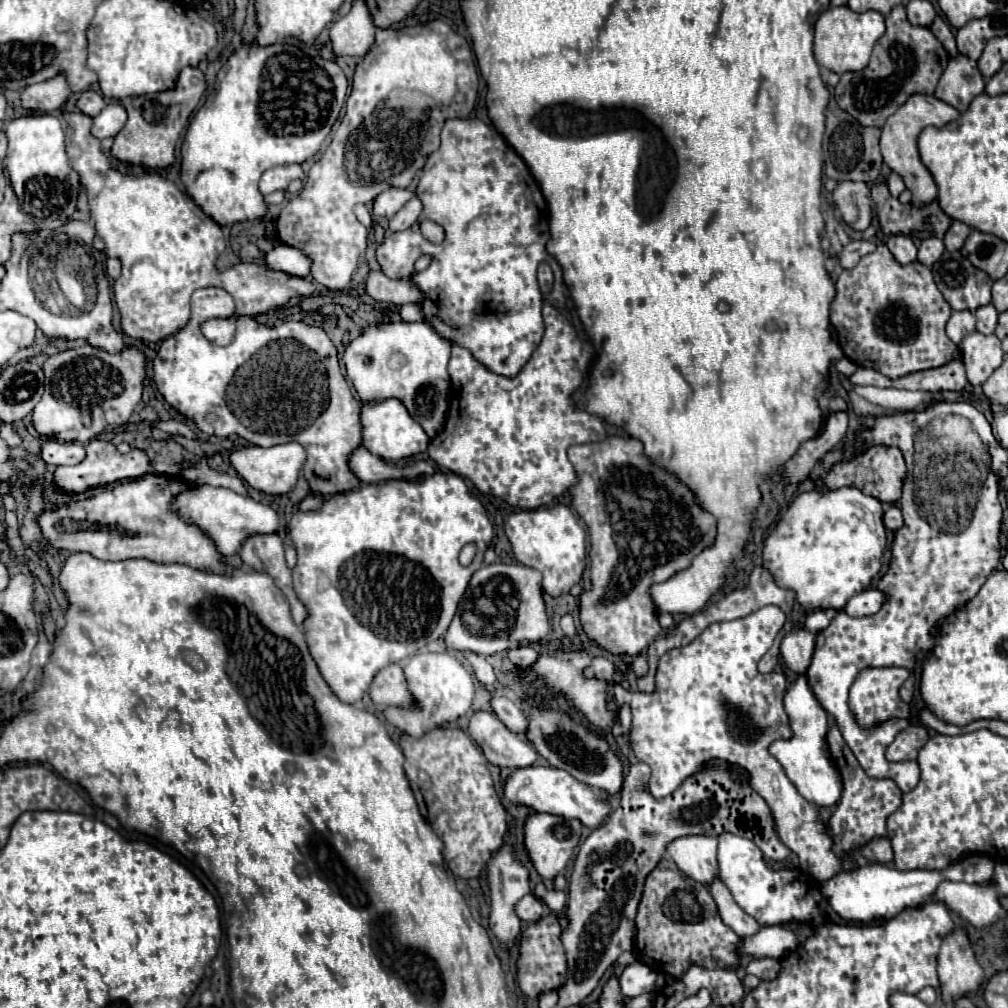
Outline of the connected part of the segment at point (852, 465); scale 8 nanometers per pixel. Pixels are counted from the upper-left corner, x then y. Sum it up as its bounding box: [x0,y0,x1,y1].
[823,445,907,503]

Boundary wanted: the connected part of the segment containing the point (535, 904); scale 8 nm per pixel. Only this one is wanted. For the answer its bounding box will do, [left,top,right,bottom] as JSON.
[515,893,543,921]

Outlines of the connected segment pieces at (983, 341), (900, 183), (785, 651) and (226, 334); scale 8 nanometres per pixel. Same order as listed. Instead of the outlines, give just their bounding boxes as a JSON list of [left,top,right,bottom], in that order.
[[961,331,1003,385],[887,171,906,198],[781,629,815,673],[203,319,235,345]]

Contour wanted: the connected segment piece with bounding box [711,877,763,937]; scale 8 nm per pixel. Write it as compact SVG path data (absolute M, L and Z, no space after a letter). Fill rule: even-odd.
M717 877L711 883L711 895L719 907L719 915L723 919L723 923L727 927L731 927L739 937L751 937L755 933L759 933L759 929L763 925L759 925L751 915L747 915L733 899L731 891L727 891L727 887L721 883L721 879Z

